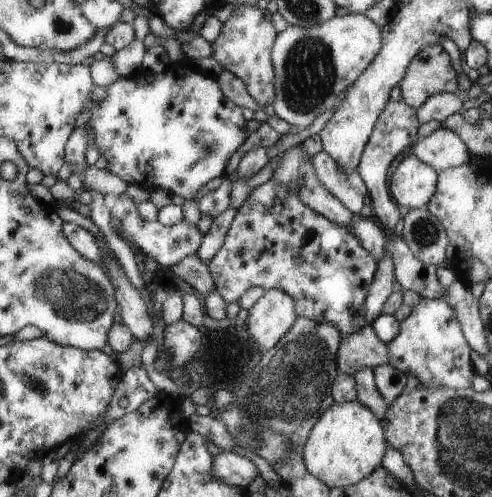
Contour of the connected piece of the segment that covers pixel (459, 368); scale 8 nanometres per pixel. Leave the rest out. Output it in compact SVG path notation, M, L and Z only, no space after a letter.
M421 297L407 318L400 322L395 338L386 342L388 365L405 376L413 376L426 389L464 389L471 387L475 370L469 351L472 349L462 333L454 307L441 297Z

